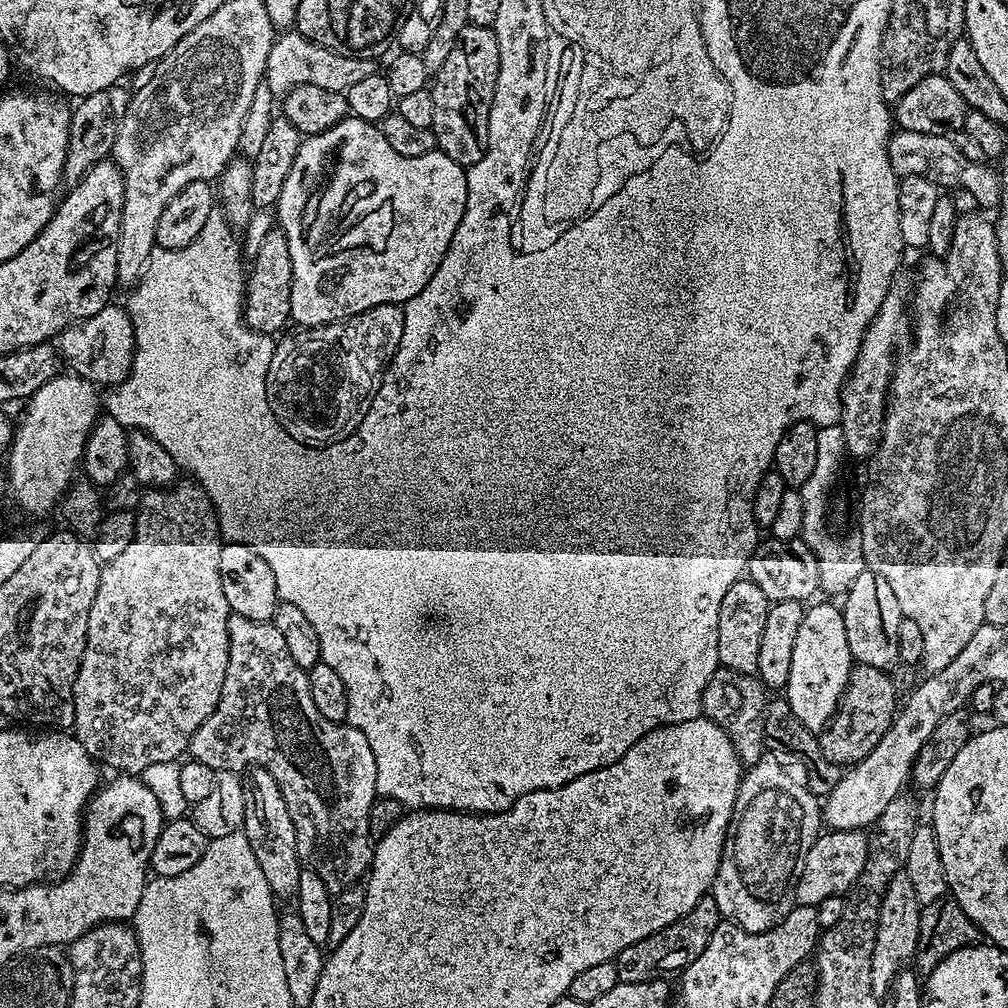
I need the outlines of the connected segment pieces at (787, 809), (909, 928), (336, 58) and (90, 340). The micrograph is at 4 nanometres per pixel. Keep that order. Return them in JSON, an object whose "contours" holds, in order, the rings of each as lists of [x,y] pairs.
{"contours":[[[[766,754],[741,775],[718,874],[710,889],[721,917],[747,932],[770,930],[790,914],[806,854],[822,831],[821,801],[779,758]]],[[[899,872],[890,878],[890,886],[886,886],[886,894],[882,898],[882,910],[878,914],[878,934],[874,938],[874,954],[870,958],[870,986],[874,986],[877,994],[888,991],[890,982],[905,967],[904,964],[913,959],[918,946],[920,933],[920,910],[918,894],[914,894],[914,885],[910,883],[907,873]]],[[[288,30],[273,39],[270,58],[266,58],[263,83],[276,98],[283,97],[291,88],[303,84],[322,86],[322,90],[347,93],[348,88],[354,86],[354,82],[359,82],[362,78],[370,78],[370,74],[377,72],[376,64],[375,59],[366,56],[349,56],[347,52],[335,52],[333,48],[307,40],[300,32]]],[[[110,302],[98,314],[69,324],[58,335],[61,361],[68,364],[75,375],[97,386],[120,384],[132,369],[132,355],[136,351],[136,328],[127,311],[116,302]]]]}

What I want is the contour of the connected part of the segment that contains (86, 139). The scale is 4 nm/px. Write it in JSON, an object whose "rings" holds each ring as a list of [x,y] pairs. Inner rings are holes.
{"rings":[[[117,83],[110,85],[109,88],[98,90],[97,93],[90,93],[77,103],[80,104],[77,108],[71,109],[66,162],[62,177],[65,185],[78,183],[92,169],[92,165],[111,157],[112,147],[118,138],[118,130],[122,126],[122,118],[128,112],[130,92],[129,89],[122,87]]]}

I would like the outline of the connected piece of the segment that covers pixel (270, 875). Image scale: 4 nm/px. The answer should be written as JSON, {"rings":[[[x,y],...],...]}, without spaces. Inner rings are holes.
{"rings":[[[249,767],[244,793],[246,814],[242,831],[246,842],[250,842],[250,850],[254,850],[254,858],[258,858],[258,870],[262,870],[262,875],[266,877],[273,897],[295,897],[302,865],[296,853],[294,822],[290,818],[290,810],[286,810],[286,798],[282,798],[282,790],[278,790],[278,782],[274,782],[274,774],[265,768]]]}

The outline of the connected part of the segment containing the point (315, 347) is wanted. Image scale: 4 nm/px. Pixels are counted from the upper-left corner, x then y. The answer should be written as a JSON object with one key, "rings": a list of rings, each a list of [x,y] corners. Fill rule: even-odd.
{"rings":[[[383,304],[382,306],[374,306],[357,316],[352,316],[349,320],[337,320],[334,324],[323,324],[317,328],[297,327],[292,331],[296,332],[290,333],[289,336],[281,335],[279,337],[281,340],[277,339],[275,341],[276,349],[270,358],[270,366],[266,374],[266,398],[270,402],[270,410],[276,415],[276,421],[298,442],[313,446],[332,444],[335,440],[341,440],[344,436],[349,436],[360,425],[362,418],[366,418],[366,410],[382,382],[385,370],[388,369],[388,365],[392,362],[393,354],[398,350],[398,342],[402,340],[402,334],[404,333],[404,309],[398,304]]]}

